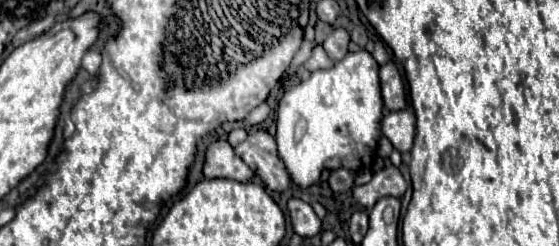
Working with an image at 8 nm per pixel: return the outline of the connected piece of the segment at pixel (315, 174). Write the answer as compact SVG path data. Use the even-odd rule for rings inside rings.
M348 52L328 70L316 70L308 80L290 86L278 104L278 154L282 156L292 180L310 186L320 180L324 168L348 168L354 172L370 170L374 156L348 156L354 150L376 150L382 138L382 94L378 62L370 52Z

